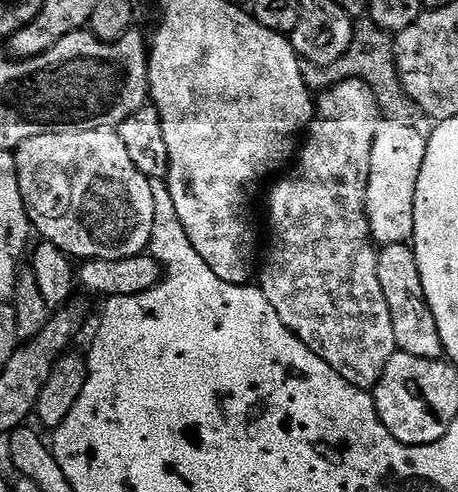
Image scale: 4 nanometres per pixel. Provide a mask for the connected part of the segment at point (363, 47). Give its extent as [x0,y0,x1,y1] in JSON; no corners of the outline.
[300,21,421,127]

